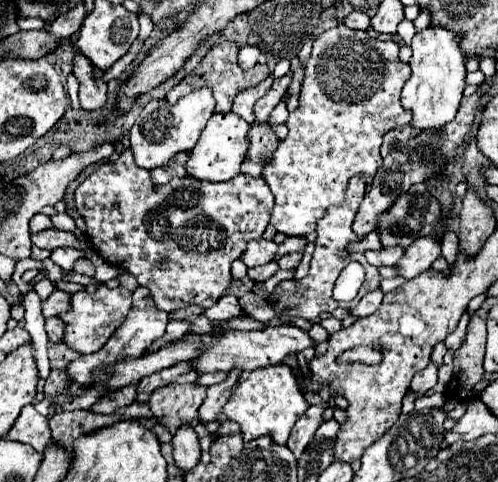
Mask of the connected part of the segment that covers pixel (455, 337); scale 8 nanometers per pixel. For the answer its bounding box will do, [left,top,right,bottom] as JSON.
[445,313,469,351]

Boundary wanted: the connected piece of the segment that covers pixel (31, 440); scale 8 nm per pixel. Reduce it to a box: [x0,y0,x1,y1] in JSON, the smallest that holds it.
[7,405,51,453]

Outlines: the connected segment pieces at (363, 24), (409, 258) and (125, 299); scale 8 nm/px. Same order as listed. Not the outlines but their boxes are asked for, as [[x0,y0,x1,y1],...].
[[343,11,371,29],[393,235,441,279],[57,285,131,355]]

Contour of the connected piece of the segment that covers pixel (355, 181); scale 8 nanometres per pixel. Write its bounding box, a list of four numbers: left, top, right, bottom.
[267,175,381,319]

